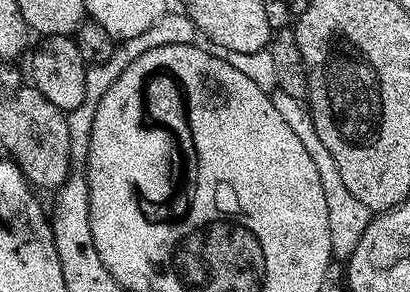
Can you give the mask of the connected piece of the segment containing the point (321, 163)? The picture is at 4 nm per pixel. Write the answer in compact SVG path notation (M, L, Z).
M274 87L269 92L269 97L271 106L275 106L275 110L279 110L279 114L283 117L283 122L291 126L291 131L299 137L299 142L303 142L307 154L311 154L311 162L315 162L315 170L319 170L319 182L327 198L327 226L331 229L331 250L338 261L340 259L341 262L348 261L355 246L359 246L359 238L363 238L363 230L367 230L371 219L370 210L367 206L363 206L363 202L359 202L359 198L355 198L355 194L351 194L351 190L347 190L343 177L339 175L339 166L335 166L335 158L331 158L331 150L327 150L327 146L323 146L323 141L319 139L313 116L303 101L299 98L291 98L291 94L287 94L279 87Z

